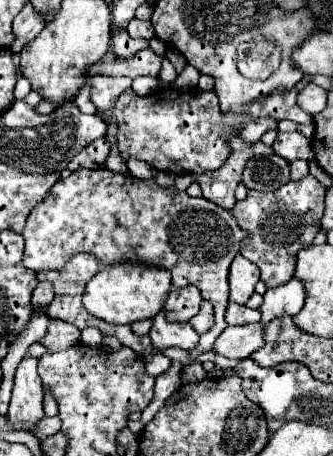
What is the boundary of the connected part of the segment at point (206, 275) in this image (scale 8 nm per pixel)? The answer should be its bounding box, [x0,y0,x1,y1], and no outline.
[22,169,244,357]

